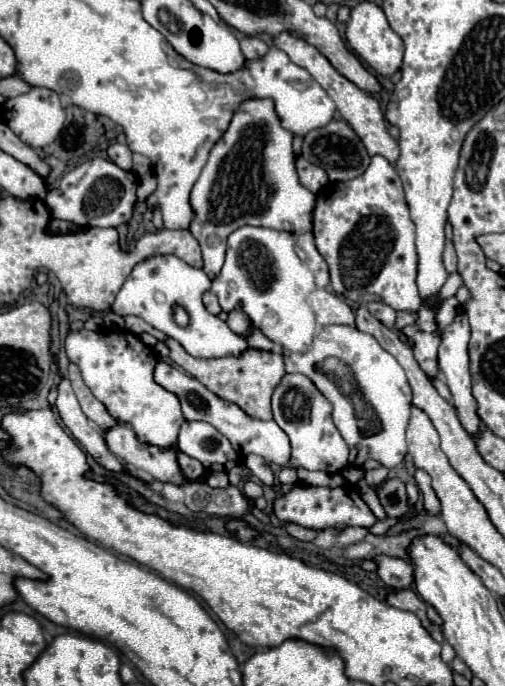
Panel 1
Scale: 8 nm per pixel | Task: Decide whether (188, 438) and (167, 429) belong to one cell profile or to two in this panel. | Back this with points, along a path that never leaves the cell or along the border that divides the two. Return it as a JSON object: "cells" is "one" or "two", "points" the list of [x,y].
{"cells":"two","points":[[186,419],[178,433],[177,443],[179,450],[188,454],[191,458],[199,460],[209,474]]}

